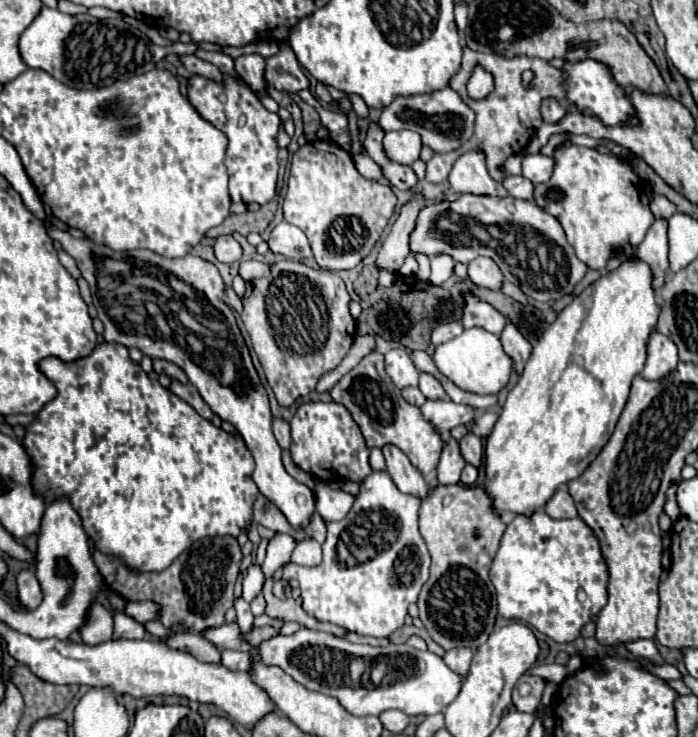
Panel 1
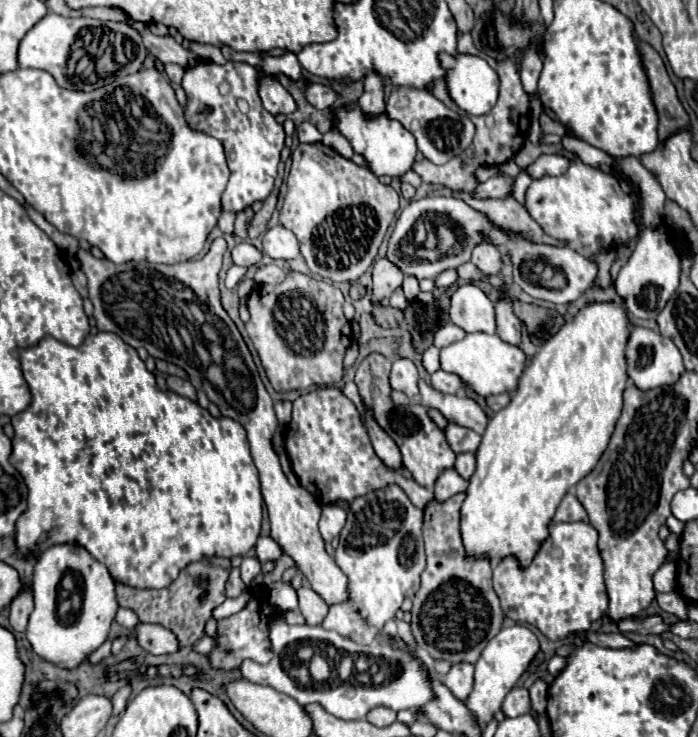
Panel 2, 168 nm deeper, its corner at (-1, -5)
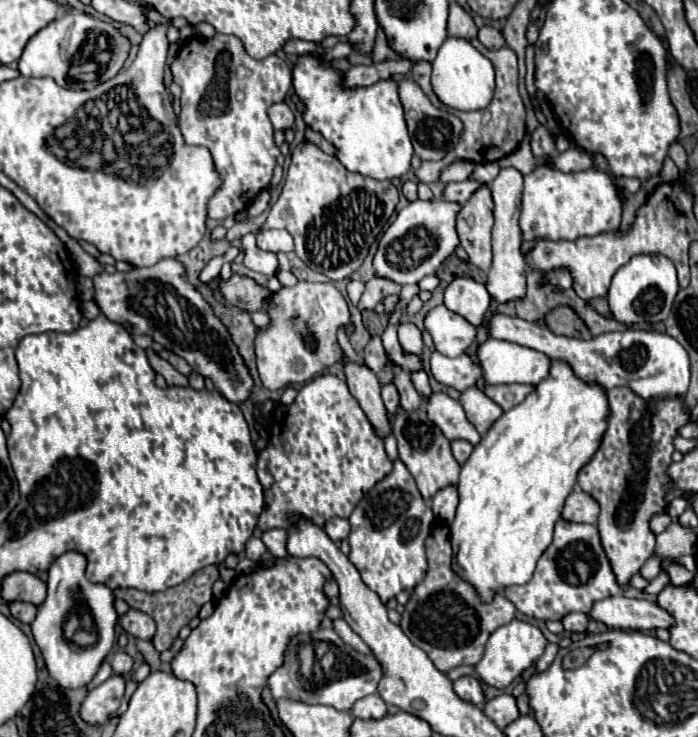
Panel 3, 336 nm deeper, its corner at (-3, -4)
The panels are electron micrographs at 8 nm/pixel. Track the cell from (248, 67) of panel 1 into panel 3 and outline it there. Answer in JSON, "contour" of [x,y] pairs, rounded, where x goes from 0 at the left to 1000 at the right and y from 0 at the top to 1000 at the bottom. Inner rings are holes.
{"contour":[[[395,140],[384,148],[384,156],[387,156],[387,164],[395,175],[413,175],[421,170],[421,153],[418,148],[410,142],[410,140]]]}

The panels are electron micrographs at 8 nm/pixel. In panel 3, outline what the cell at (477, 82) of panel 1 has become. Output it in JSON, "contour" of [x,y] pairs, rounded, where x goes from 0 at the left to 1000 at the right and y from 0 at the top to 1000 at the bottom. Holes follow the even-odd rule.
{"contour":[[[642,50],[633,64],[628,66],[628,75],[619,85],[619,118],[628,134],[659,151],[691,151],[702,142],[708,132],[708,88],[699,77],[693,77],[685,66],[673,61],[668,53]]]}

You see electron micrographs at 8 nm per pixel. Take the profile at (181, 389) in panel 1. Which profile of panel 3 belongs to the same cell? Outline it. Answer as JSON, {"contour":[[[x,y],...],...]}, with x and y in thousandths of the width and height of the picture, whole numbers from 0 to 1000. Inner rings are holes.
{"contour":[[[209,474],[209,479],[212,479],[212,487],[215,487],[218,501],[221,501],[223,506],[229,506],[229,509],[238,514],[238,520],[241,520],[241,522],[269,525],[269,512],[266,512],[266,509],[255,506],[255,503],[252,503],[241,490],[235,490],[235,487],[229,487],[226,482],[221,482],[221,479],[218,479],[218,474]]]}

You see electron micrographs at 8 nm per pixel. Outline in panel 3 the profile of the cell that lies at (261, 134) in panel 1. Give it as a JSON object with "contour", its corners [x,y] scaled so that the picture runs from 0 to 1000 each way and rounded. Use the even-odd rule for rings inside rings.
{"contour":[[[309,45],[304,53],[278,50],[264,56],[246,85],[246,102],[261,118],[261,183],[266,194],[292,197],[304,205],[321,243],[318,256],[301,270],[298,281],[301,297],[321,300],[350,286],[387,251],[401,202],[393,194],[393,172],[381,151],[390,140],[407,137],[418,115],[418,99],[398,75],[375,83],[361,80],[341,50]]]}

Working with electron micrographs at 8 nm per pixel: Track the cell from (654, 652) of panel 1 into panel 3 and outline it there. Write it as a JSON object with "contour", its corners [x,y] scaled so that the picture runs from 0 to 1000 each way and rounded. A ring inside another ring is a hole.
{"contour":[[[822,832],[822,834],[811,834],[811,840],[805,840],[811,856],[817,859],[842,859],[842,837],[840,832]]]}

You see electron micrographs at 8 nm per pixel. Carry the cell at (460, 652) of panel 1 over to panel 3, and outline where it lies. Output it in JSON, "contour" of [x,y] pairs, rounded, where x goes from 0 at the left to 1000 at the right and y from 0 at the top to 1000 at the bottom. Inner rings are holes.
{"contour":[[[665,916],[659,921],[650,924],[650,938],[659,948],[679,954],[679,957],[693,957],[693,940],[691,940],[691,929],[679,916]]]}

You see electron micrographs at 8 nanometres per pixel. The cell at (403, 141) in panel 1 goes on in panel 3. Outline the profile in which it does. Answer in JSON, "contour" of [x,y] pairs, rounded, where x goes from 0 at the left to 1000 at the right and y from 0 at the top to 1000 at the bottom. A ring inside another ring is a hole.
{"contour":[[[433,75],[433,77],[427,77],[427,85],[421,88],[418,113],[421,113],[424,129],[438,142],[438,151],[433,156],[438,170],[447,172],[450,178],[458,178],[467,186],[467,191],[473,191],[484,202],[481,213],[490,218],[490,224],[499,232],[507,232],[507,235],[516,235],[516,237],[533,240],[533,243],[564,243],[564,240],[576,240],[587,232],[587,216],[593,210],[593,202],[590,202],[590,191],[587,191],[587,183],[582,175],[576,140],[570,134],[570,115],[562,107],[547,107],[530,118],[490,123],[484,118],[487,99],[479,96],[473,91],[473,85],[461,83],[453,75]]]}

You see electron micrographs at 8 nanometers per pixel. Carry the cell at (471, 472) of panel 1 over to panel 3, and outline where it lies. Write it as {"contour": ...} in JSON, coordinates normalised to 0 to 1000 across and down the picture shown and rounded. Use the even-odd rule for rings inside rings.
{"contour":[[[648,598],[648,615],[650,615],[650,623],[662,631],[670,620],[673,620],[673,615],[676,615],[676,604],[673,601],[668,601],[668,598]]]}

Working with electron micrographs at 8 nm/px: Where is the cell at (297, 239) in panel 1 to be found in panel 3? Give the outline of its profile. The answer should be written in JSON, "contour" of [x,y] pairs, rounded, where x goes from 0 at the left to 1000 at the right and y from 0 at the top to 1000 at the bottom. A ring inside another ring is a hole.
{"contour":[[[381,311],[367,322],[367,330],[372,338],[387,343],[413,343],[421,341],[418,319],[410,311]]]}

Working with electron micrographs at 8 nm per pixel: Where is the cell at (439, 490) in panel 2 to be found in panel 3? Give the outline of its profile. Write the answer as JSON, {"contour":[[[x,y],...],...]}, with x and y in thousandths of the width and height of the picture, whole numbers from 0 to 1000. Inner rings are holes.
{"contour":[[[639,658],[619,674],[619,693],[625,704],[633,704],[642,712],[650,704],[653,688],[656,688],[656,661],[653,658]]]}

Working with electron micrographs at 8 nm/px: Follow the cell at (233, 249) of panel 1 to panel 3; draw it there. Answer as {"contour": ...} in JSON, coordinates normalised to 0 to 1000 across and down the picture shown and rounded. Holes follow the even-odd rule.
{"contour":[[[355,316],[347,322],[347,330],[344,330],[344,343],[350,346],[350,360],[361,368],[370,368],[370,370],[378,370],[378,373],[387,373],[395,368],[398,362],[398,351],[393,343],[384,343],[384,341],[375,341],[370,332],[367,332],[367,319]]]}

